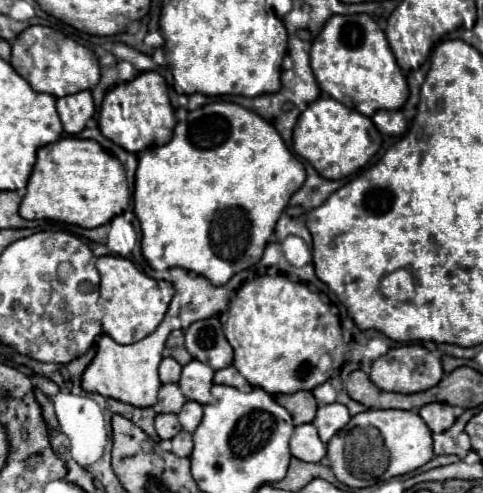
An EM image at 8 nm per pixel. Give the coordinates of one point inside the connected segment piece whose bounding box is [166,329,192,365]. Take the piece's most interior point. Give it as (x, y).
(175, 345)

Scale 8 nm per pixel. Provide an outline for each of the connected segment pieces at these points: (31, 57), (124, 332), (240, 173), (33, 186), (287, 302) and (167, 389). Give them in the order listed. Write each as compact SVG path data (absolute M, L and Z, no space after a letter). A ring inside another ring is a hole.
M32 25L24 29L16 41L12 43L12 67L20 77L24 77L30 87L38 93L50 93L54 97L66 97L84 89L92 89L100 79L100 67L96 55L64 33L44 27Z
M118 255L98 257L96 269L100 271L100 303L104 307L102 329L108 337L112 337L120 345L130 345L146 335L154 333L154 329L162 323L166 309L175 294L173 285L166 281L157 281L136 269L136 265Z
M226 101L208 103L208 105L204 105L196 111L190 111L188 119L174 127L174 137L172 137L170 143L166 143L162 147L150 147L150 149L142 151L138 155L138 159L140 161L138 161L136 185L134 185L134 213L140 221L140 229L142 229L142 253L144 253L146 261L150 263L152 269L184 267L188 271L204 275L212 285L224 285L224 283L228 283L228 279L232 275L236 275L238 271L244 271L244 269L248 269L248 267L252 267L254 263L260 261L262 251L264 251L270 235L274 233L274 225L276 225L280 213L284 211L292 193L298 191L302 187L304 179L306 179L304 165L288 151L282 137L278 135L278 131L268 121L264 121L260 115L256 115L250 109L244 109L236 103L226 103Z
M62 137L38 151L34 171L28 179L28 193L20 203L20 215L24 219L52 219L94 229L124 213L128 203L130 191L122 163L96 141Z
M284 274L245 281L230 301L223 331L234 349L232 365L252 387L262 387L270 395L314 389L346 362L347 344L340 331L337 306L326 303L307 283L292 281ZM324 355L332 359L326 371L318 365Z
M170 383L170 385L162 385L162 389L158 393L158 401L162 405L162 413L178 413L182 409L182 405L186 403L186 397L178 389L178 385Z

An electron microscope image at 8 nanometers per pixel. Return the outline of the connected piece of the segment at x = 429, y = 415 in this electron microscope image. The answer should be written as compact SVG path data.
M430 403L424 405L418 415L426 421L426 425L432 429L432 433L442 433L446 429L452 427L452 423L456 421L456 413L454 407L446 405L446 403Z

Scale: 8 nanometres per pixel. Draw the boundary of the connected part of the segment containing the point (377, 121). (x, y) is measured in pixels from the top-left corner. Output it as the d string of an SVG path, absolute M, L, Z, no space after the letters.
M401 110L397 111L378 111L372 117L374 125L378 127L380 133L388 133L388 135L401 136L408 129L407 121Z

